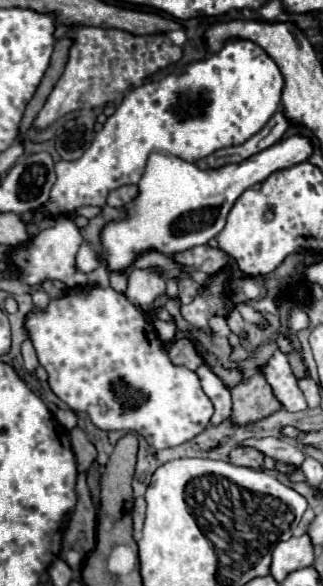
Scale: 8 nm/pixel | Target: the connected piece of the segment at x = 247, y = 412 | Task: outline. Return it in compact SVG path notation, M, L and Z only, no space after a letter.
M253 375L247 383L239 383L231 389L233 395L233 421L243 427L251 421L259 421L273 411L281 409L281 403L273 397L271 387L263 375Z

